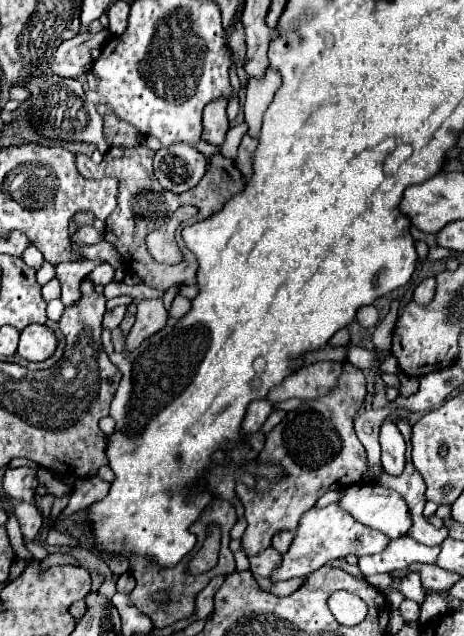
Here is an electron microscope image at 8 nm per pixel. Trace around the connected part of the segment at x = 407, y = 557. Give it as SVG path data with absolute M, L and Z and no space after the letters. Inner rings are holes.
M399 537L389 543L389 547L379 555L367 555L359 559L359 569L365 575L375 573L389 573L393 569L405 569L407 565L419 561L419 563L437 563L439 547L427 547L423 543L417 543L411 537Z

